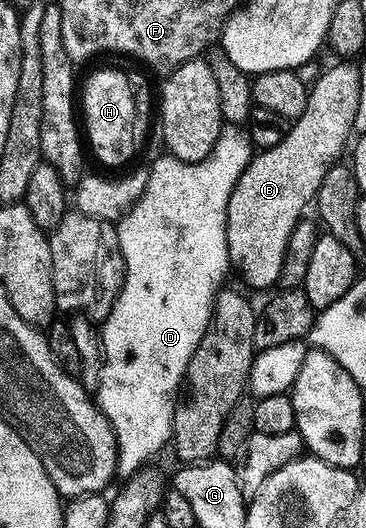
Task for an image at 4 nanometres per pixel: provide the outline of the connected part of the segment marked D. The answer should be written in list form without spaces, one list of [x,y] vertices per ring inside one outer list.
[[[240,125],[221,126],[220,136],[214,145],[214,149],[210,149],[210,153],[206,157],[202,157],[202,161],[187,163],[177,159],[171,153],[164,153],[161,159],[153,161],[152,167],[147,168],[148,180],[142,197],[138,197],[138,201],[128,210],[128,214],[118,220],[116,232],[124,258],[124,283],[120,286],[118,297],[114,301],[107,319],[102,324],[102,358],[104,364],[100,370],[100,387],[94,393],[94,399],[100,408],[100,412],[108,418],[108,424],[112,427],[112,433],[116,438],[116,470],[120,475],[124,474],[124,477],[131,477],[143,470],[144,467],[149,466],[155,460],[152,458],[164,446],[166,448],[169,446],[172,437],[172,417],[176,408],[178,392],[184,382],[188,362],[194,353],[194,349],[198,349],[198,345],[208,328],[208,322],[212,320],[212,304],[216,298],[216,292],[221,290],[223,284],[220,282],[223,281],[224,274],[230,271],[227,251],[227,206],[230,205],[231,193],[233,193],[235,185],[238,184],[238,179],[242,177],[243,171],[247,169],[247,165],[253,156],[252,140],[249,139],[247,130]]]

